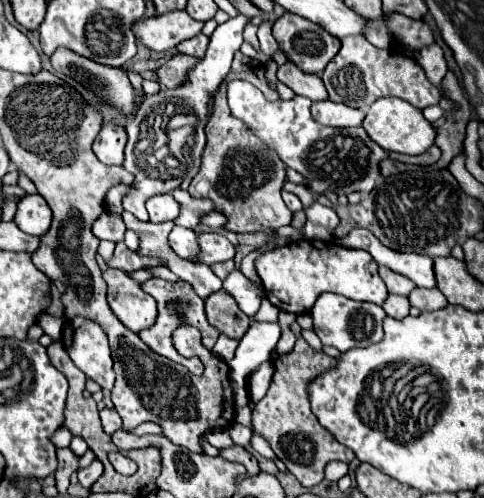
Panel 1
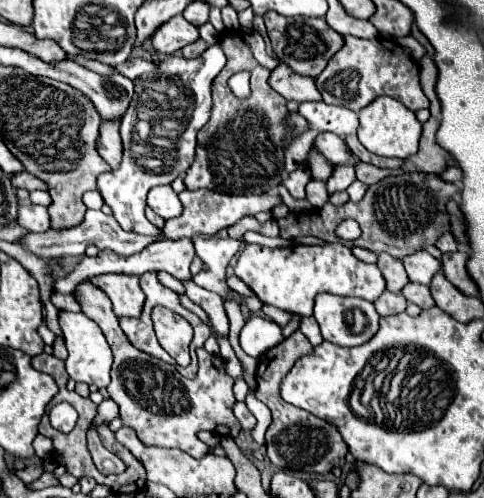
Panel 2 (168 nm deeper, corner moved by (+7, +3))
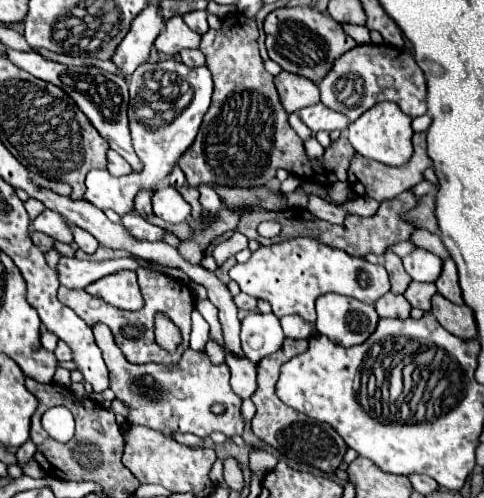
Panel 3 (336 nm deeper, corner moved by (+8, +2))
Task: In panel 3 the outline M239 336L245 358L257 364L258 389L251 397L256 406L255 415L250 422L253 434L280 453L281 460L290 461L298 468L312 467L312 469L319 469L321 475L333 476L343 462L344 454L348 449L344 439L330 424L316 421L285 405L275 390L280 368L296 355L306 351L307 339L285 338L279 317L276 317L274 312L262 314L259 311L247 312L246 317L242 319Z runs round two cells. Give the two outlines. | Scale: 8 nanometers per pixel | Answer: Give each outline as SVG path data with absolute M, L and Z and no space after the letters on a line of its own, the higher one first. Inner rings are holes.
M259 311L247 312L239 336L245 358L255 364L273 355L284 338L279 317L274 312L262 314Z
M284 337L281 346L273 355L267 355L257 363L258 389L251 397L254 406L256 406L255 415L250 422L251 431L263 443L267 443L269 447L280 453L281 460L290 461L298 468L301 466L312 467L312 469L319 469L321 475L333 476L343 462L344 454L348 449L344 439L330 424L316 421L316 419L285 405L275 390L282 365L296 355L304 353L306 348L308 348L307 339L297 340Z

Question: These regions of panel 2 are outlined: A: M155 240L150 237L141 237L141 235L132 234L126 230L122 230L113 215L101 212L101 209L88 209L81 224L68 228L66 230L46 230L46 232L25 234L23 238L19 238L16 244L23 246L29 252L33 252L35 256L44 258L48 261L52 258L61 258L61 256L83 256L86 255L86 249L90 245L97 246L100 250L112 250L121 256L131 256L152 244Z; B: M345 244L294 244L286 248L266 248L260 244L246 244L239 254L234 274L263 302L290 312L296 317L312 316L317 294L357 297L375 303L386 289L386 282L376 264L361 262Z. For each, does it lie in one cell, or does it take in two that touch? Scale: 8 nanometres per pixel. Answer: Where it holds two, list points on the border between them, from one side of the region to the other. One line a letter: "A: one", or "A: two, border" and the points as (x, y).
A: one
B: one

